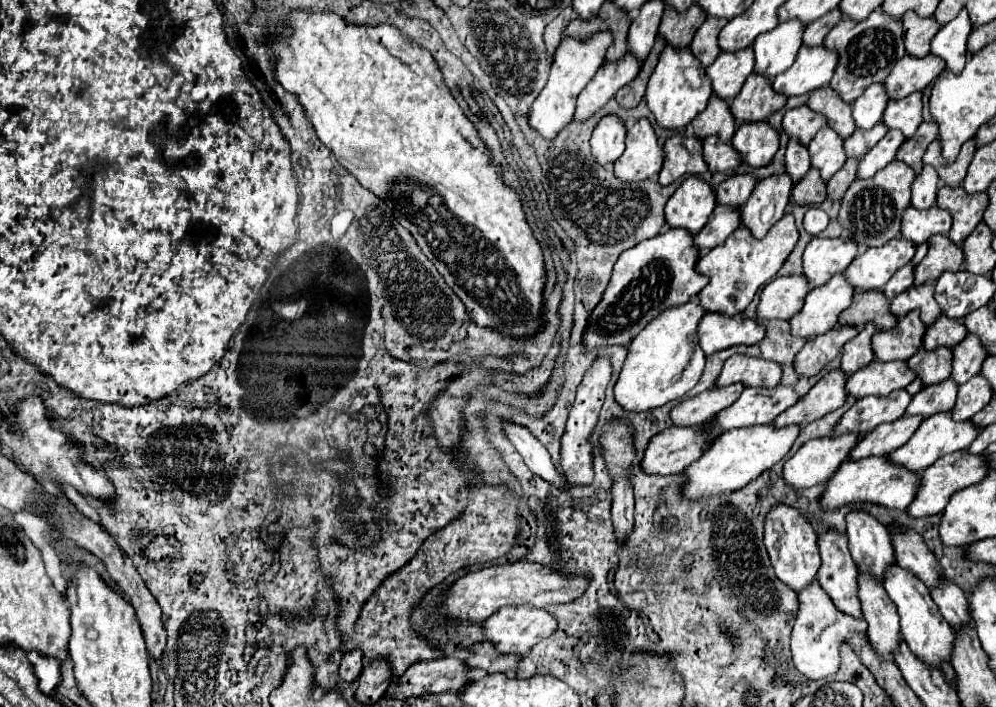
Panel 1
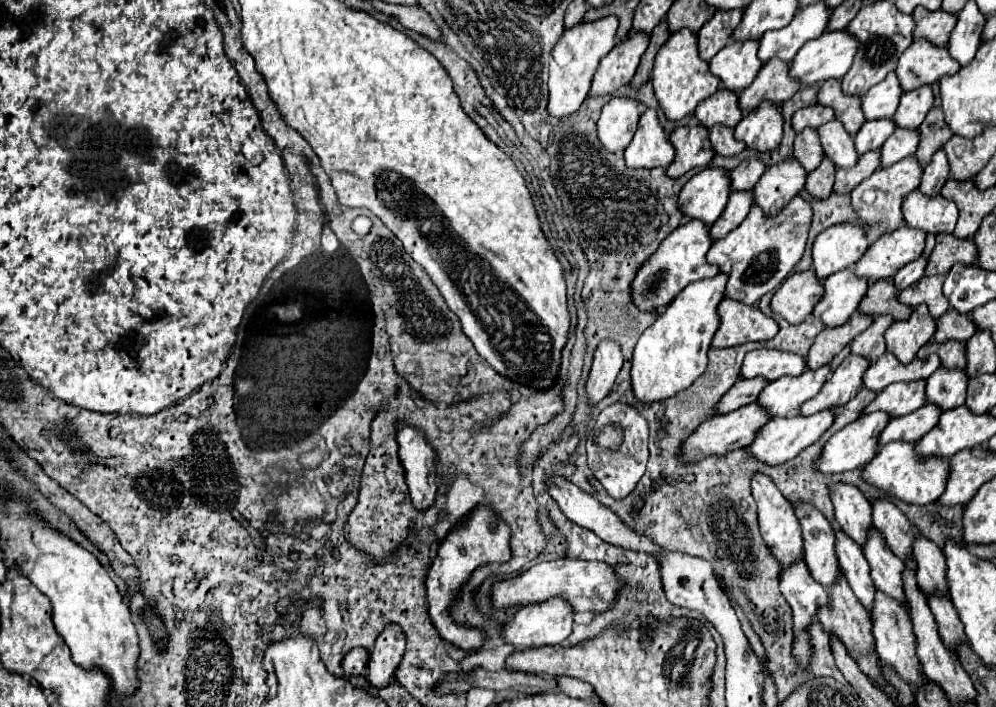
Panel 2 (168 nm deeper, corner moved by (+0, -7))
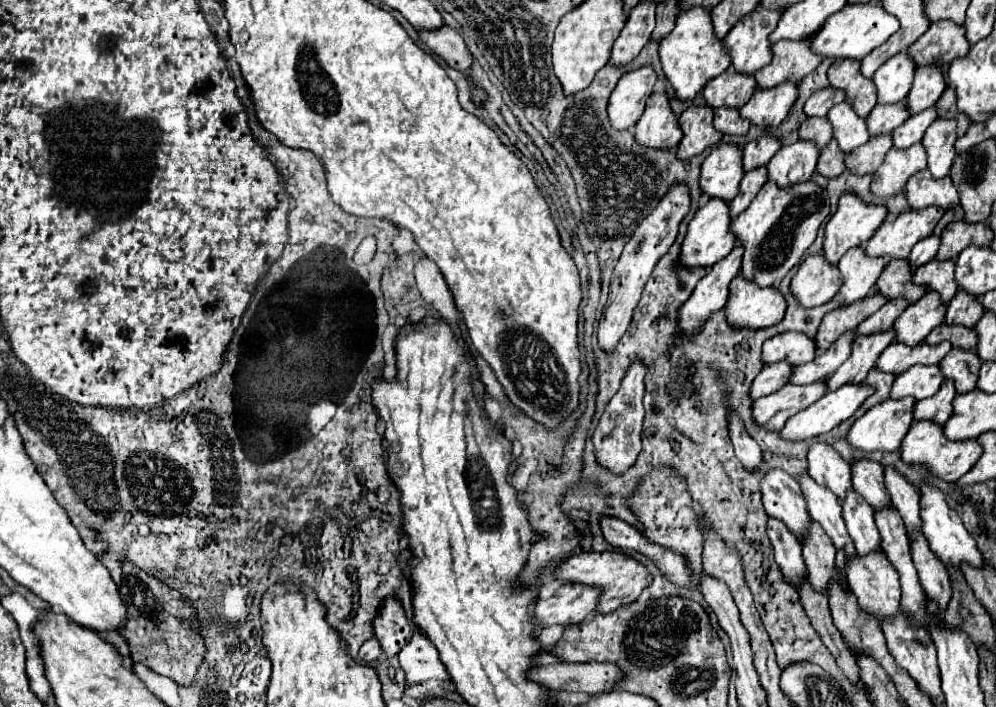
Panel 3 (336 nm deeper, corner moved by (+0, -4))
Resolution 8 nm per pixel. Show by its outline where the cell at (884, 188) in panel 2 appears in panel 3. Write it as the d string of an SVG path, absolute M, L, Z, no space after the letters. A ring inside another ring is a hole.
M914 143L908 149L892 147L874 173L872 193L878 197L896 195L904 189L908 177L920 169L926 169L926 149L922 143Z

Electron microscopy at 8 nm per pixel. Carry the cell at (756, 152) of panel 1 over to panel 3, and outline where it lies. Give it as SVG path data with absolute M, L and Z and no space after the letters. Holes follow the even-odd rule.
M790 81L780 83L772 89L756 89L750 101L740 107L740 115L744 119L750 119L754 125L776 127L786 119L796 97L798 85Z

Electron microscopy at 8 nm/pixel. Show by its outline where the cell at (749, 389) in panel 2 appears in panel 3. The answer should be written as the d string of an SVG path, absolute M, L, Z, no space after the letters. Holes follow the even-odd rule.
M778 361L778 363L772 363L772 365L766 365L758 379L754 379L752 383L752 389L750 393L754 395L754 399L760 399L760 397L766 397L778 389L782 389L788 379L790 379L790 373L792 373L792 363L788 361Z

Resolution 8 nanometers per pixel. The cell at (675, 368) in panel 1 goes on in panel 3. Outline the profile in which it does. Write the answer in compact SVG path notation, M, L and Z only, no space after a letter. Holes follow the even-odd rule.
M736 245L724 259L720 259L716 265L712 265L710 271L708 271L708 275L696 285L692 297L680 307L680 331L684 331L684 335L698 333L700 327L704 325L704 321L714 311L720 311L726 305L726 301L728 301L728 285L738 275L738 271L742 267L742 253L744 253L744 247Z

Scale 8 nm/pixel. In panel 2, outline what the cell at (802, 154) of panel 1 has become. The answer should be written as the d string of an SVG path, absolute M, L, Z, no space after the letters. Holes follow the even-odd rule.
M804 130L794 140L794 158L798 158L800 166L806 168L806 172L812 172L824 158L818 132L816 130Z

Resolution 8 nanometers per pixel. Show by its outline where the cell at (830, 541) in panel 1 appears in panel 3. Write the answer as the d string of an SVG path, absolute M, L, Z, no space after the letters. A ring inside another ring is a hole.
M770 469L760 481L760 491L766 513L782 519L790 531L802 539L802 531L806 531L810 521L810 513L806 511L798 481L782 469Z

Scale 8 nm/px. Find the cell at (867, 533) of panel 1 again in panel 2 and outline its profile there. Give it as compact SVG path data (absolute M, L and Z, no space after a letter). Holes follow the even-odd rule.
M834 484L834 510L840 530L852 538L858 546L864 546L868 532L872 530L872 504L862 496L862 492L848 484Z

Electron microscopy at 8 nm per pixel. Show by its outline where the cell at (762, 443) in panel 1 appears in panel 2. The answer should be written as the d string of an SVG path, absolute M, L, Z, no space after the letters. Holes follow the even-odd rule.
M824 410L824 412L818 412L818 414L812 414L812 416L790 416L790 418L772 418L770 422L766 422L754 436L754 440L746 446L748 454L758 460L758 462L764 462L768 466L776 466L776 464L784 464L792 458L796 458L804 448L808 448L812 442L816 442L832 424L836 416L836 410Z

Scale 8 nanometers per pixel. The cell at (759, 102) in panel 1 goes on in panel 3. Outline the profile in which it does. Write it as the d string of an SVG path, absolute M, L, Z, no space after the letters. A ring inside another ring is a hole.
M784 39L774 43L772 51L774 59L766 67L754 73L758 87L762 89L770 89L784 81L798 83L802 77L812 73L822 61L822 55L816 55L810 49L810 39L800 39L800 41Z

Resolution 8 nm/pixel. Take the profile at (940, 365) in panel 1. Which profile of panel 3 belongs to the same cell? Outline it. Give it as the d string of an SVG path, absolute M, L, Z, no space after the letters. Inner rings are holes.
M938 325L930 331L930 335L926 337L926 343L928 345L934 345L934 343L940 343L948 339L954 347L962 347L962 349L974 349L976 343L978 343L978 333L974 329L968 329L968 327L962 327L962 325Z

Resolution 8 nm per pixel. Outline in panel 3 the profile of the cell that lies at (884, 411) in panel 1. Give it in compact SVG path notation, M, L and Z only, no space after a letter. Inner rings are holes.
M914 365L902 375L898 375L890 397L902 399L912 395L920 401L920 399L932 397L942 383L944 383L944 375L938 365Z

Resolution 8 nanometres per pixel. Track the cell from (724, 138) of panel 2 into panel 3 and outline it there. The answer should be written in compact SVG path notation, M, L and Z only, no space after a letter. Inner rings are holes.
M718 107L718 109L714 111L714 127L716 127L720 133L744 135L744 133L748 133L750 121L748 121L748 119L742 119L736 109Z

